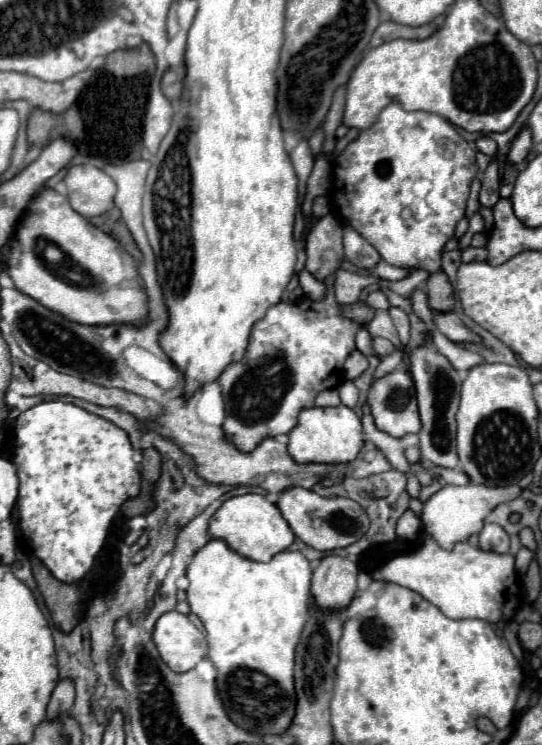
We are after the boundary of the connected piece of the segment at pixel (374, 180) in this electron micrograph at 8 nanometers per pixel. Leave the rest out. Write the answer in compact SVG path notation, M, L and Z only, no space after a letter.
M387 105L377 121L359 133L345 151L333 161L333 193L331 201L341 219L357 229L379 255L395 267L425 269L429 273L441 271L441 249L453 237L455 225L465 217L465 203L471 181L477 177L475 149L463 139L457 129L435 113L405 111L401 105Z

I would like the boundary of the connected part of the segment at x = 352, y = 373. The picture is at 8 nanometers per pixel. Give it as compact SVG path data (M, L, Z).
M353 351L345 361L345 379L357 379L367 367L369 367L367 357L359 351Z

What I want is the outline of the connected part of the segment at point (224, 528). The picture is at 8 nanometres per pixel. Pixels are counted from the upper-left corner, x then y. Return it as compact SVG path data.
M247 493L227 499L211 517L209 533L213 539L227 541L233 551L253 561L269 561L273 555L285 551L295 541L291 527L287 525L287 521L283 521L283 515L279 513L279 507L259 493Z

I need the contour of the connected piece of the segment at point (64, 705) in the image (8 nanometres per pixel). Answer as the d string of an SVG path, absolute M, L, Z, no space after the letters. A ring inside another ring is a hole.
M61 679L51 693L51 701L47 707L47 719L55 719L59 715L69 713L75 699L75 685L71 679Z

